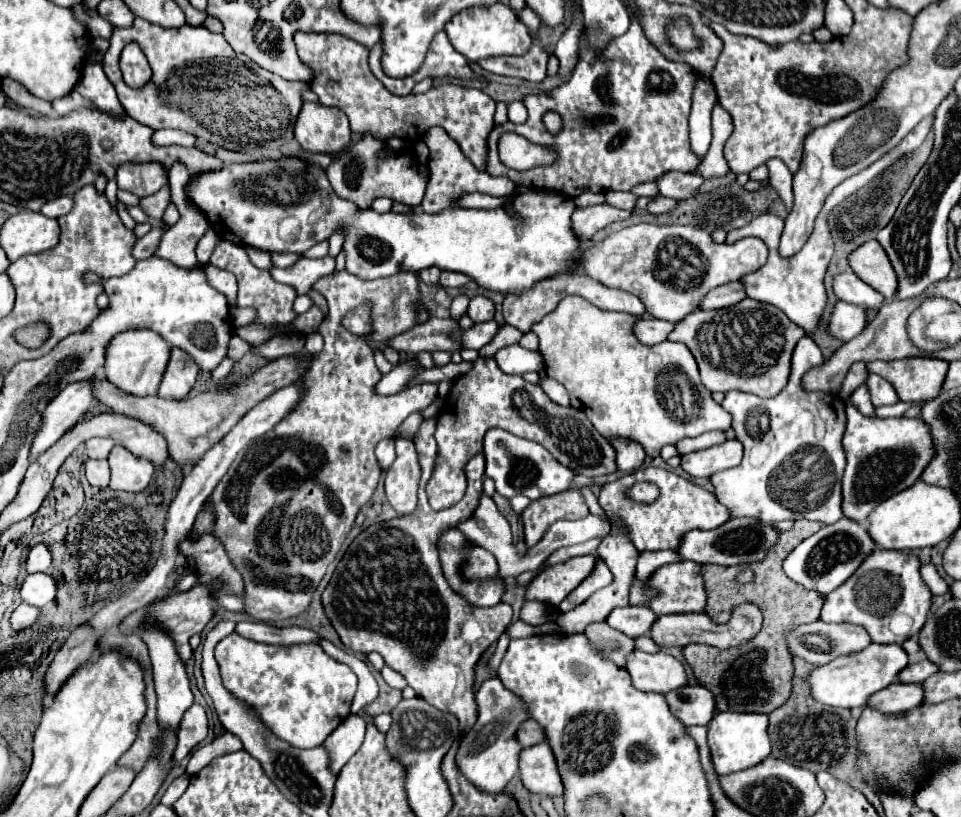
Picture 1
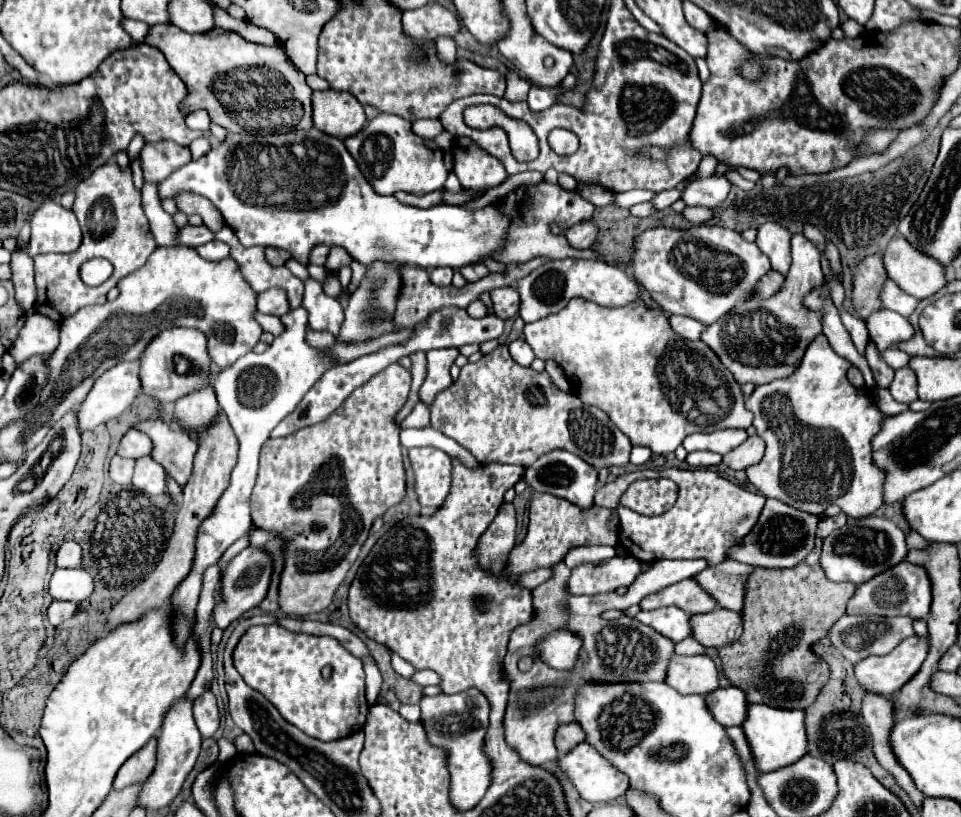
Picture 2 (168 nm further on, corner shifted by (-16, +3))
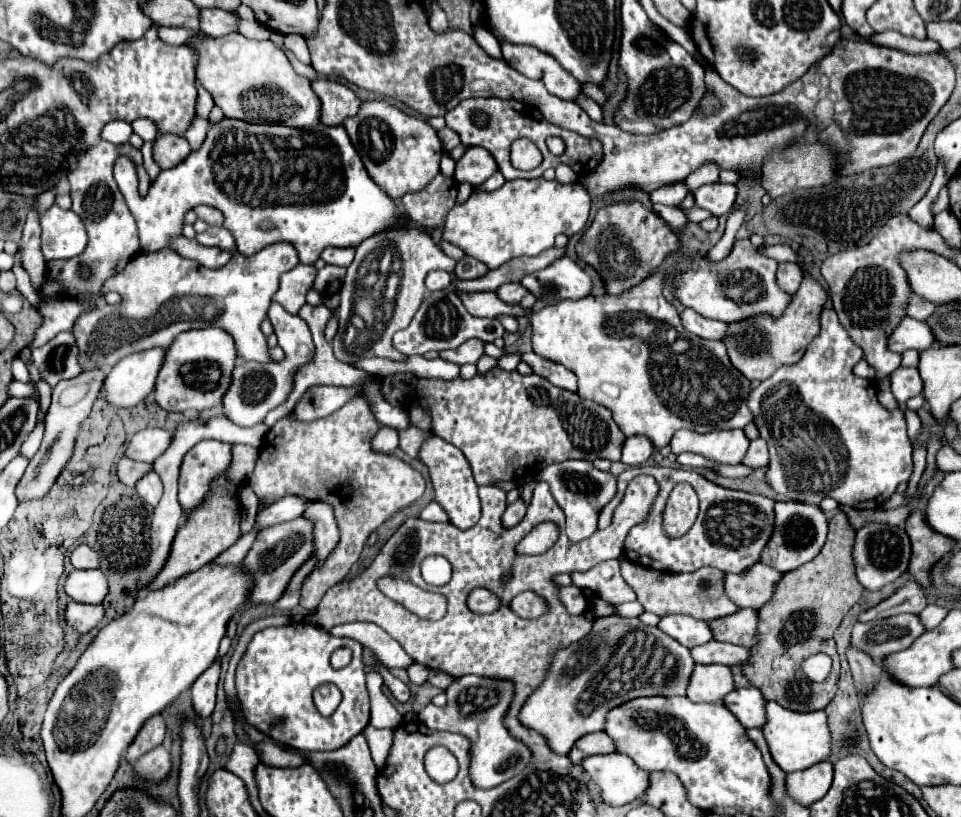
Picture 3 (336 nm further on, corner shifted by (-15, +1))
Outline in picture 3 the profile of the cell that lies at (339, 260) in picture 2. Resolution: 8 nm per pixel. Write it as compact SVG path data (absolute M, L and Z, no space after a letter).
M325 265L315 279L313 289L317 293L321 293L323 297L331 297L335 293L339 293L341 285L343 285L343 277L345 277L345 267L337 267L337 265Z

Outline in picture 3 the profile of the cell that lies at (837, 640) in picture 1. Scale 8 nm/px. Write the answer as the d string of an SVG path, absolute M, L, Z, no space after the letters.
M903 613L871 623L857 623L853 627L851 639L855 645L859 645L859 649L867 649L873 659L881 659L883 655L911 647L911 643L925 631L927 629L919 615Z

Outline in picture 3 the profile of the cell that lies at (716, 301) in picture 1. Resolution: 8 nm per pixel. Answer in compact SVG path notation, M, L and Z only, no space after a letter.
M779 263L777 281L779 281L781 289L787 289L787 293L795 295L801 281L803 281L803 271L797 263Z

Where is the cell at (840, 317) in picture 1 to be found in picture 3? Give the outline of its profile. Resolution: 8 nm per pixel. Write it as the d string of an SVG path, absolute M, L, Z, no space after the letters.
M905 317L899 323L899 327L895 329L895 333L891 335L889 345L891 345L891 349L895 349L895 353L903 353L907 349L925 351L925 349L937 345L937 339L927 323L917 321L913 317Z

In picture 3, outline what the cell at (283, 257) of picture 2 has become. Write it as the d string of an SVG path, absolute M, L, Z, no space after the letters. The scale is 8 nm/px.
M275 243L261 251L257 251L251 257L245 257L241 253L233 253L231 261L223 269L207 269L199 265L197 261L185 259L173 249L163 249L155 253L143 253L139 259L133 259L121 273L107 279L105 283L111 283L111 291L117 291L123 301L119 305L101 305L95 307L91 313L85 313L79 317L79 321L73 327L73 333L77 337L77 345L81 351L81 365L83 369L111 369L117 365L123 357L135 353L135 351L147 351L153 347L169 347L173 339L189 329L201 329L201 327L221 327L227 329L235 337L235 347L239 349L239 357L243 361L257 361L257 363L271 363L267 339L259 329L259 323L267 317L267 305L271 303L275 291L279 289L279 277L293 269L299 263L299 257L289 243Z

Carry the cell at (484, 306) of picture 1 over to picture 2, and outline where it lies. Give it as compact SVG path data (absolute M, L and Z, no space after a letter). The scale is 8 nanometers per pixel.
M502 287L502 289L492 289L490 291L492 297L492 305L494 305L494 313L500 319L508 319L514 317L518 313L518 305L520 305L520 297L518 291L514 287Z

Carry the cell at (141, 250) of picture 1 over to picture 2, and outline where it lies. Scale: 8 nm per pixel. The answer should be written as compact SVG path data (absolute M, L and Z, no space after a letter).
M186 225L186 227L178 229L178 235L176 235L176 241L180 247L198 247L212 239L214 239L214 233L208 231L208 227L204 227L204 225L200 225L200 227Z

